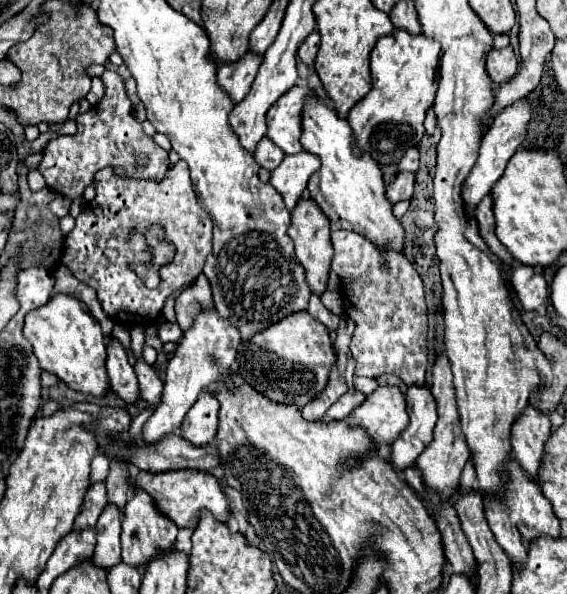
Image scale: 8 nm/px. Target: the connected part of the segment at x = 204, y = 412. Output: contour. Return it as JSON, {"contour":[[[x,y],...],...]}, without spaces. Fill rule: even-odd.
{"contour":[[[203,391],[203,395],[187,411],[181,423],[181,437],[197,447],[215,443],[217,421],[219,421],[217,413],[219,413],[219,401],[211,391]]]}

